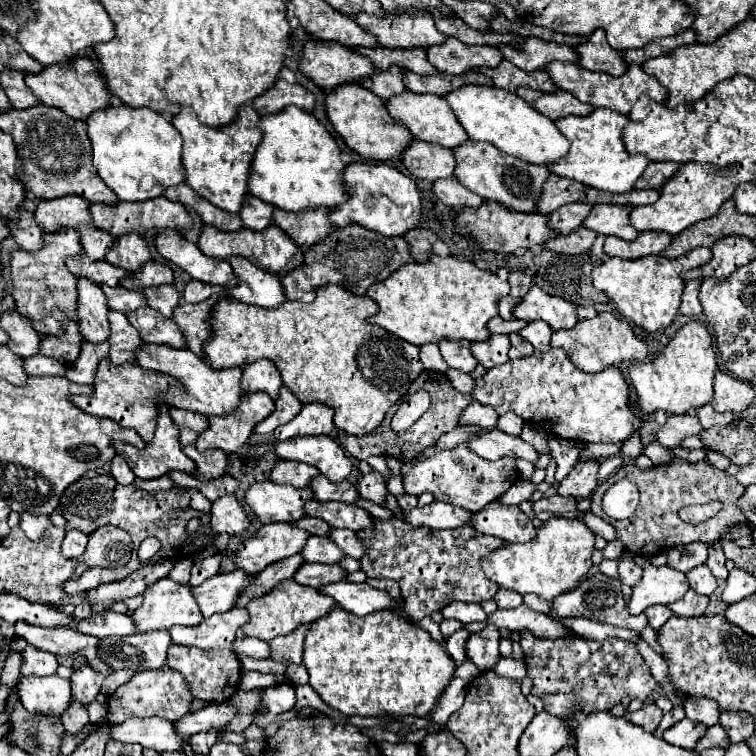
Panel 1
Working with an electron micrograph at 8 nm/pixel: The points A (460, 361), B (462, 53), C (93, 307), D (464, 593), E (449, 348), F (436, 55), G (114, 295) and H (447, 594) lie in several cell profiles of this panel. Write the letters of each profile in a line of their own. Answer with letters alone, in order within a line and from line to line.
A E
B F
C
D H
G

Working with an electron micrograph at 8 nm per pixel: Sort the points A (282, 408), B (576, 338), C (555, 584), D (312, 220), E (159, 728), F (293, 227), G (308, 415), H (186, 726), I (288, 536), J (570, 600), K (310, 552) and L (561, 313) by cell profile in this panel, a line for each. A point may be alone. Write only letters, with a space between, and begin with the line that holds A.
A
B
C
D F
E
G
H
I
J
K
L

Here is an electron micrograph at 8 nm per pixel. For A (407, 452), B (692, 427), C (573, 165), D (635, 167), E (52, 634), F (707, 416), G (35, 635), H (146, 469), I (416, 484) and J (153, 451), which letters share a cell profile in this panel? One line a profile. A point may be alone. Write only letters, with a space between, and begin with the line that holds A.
A
B
C D
E G
F
H J
I

